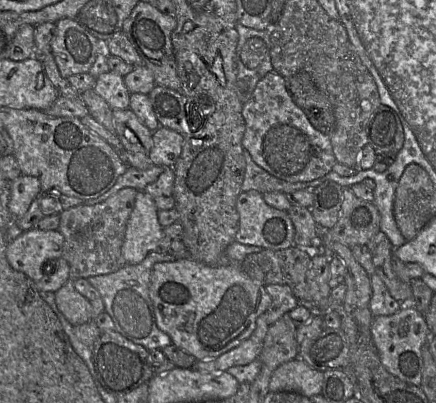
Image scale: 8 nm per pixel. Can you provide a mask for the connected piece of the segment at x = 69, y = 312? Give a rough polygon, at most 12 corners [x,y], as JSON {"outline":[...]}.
{"outline":[[70,279],[56,304],[73,326],[92,321],[92,306]]}

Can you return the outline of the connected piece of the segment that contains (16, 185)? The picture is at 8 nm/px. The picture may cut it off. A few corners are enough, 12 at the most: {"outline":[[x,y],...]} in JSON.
{"outline":[[38,178],[10,182],[8,209],[13,218],[28,211],[42,192]]}

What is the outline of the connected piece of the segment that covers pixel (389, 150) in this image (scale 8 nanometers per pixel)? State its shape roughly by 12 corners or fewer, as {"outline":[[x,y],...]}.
{"outline":[[380,105],[368,122],[368,145],[395,158],[404,130],[394,110]]}

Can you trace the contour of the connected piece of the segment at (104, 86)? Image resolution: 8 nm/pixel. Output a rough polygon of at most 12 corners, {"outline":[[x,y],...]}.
{"outline":[[120,74],[99,75],[93,89],[113,110],[129,109]]}

